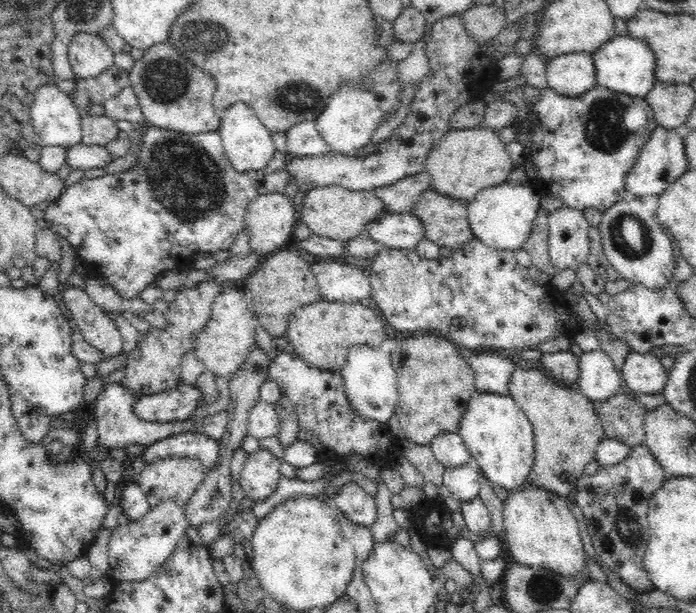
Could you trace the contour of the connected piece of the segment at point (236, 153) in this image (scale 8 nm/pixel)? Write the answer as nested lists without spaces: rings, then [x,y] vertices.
[[[234,103],[222,110],[221,121],[218,127],[219,135],[223,140],[223,147],[229,163],[238,172],[257,171],[263,169],[276,149],[272,142],[272,131],[269,131],[258,120],[256,113],[247,104]]]

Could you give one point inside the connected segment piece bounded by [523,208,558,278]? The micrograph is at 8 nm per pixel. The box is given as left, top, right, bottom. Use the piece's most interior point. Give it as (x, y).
(537, 245)

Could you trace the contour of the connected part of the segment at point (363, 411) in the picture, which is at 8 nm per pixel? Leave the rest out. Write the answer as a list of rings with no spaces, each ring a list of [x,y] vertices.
[[[356,345],[350,348],[346,362],[339,372],[343,376],[344,393],[352,411],[364,419],[380,423],[387,423],[395,415],[398,403],[397,372],[380,347]]]

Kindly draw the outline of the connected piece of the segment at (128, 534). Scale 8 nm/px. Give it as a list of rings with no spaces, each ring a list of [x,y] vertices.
[[[171,500],[157,504],[142,520],[128,521],[123,526],[117,526],[108,542],[108,581],[136,582],[148,578],[160,564],[164,564],[188,528],[190,525],[186,521],[184,507]]]

